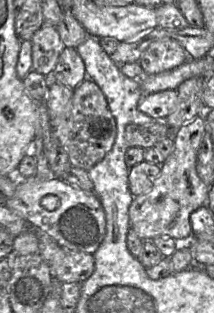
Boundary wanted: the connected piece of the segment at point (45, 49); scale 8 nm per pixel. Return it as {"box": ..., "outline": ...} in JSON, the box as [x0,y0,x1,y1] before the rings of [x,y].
{"box":[32,23,65,77],"outline":[[[44,23],[32,38],[32,69],[50,77],[57,65],[58,58],[65,46],[60,38],[57,28]]]}

